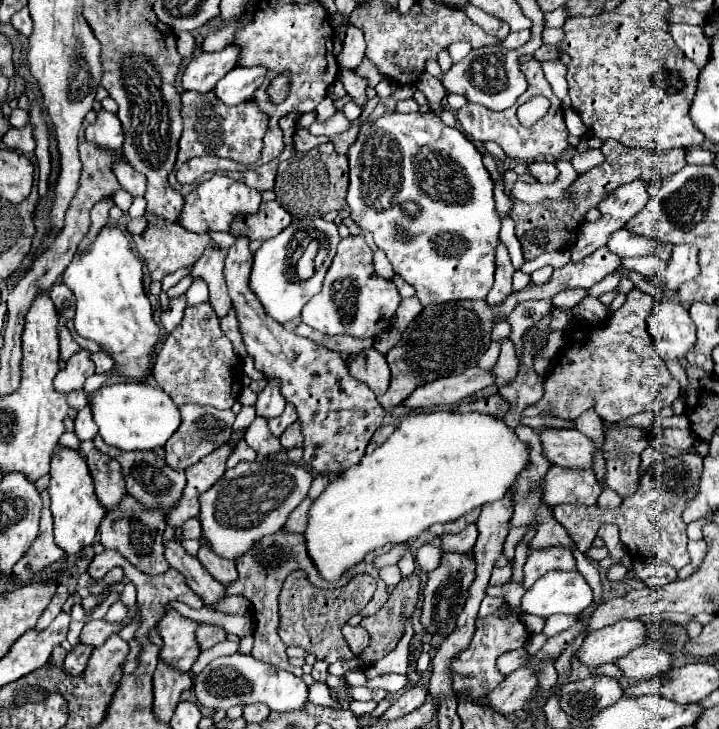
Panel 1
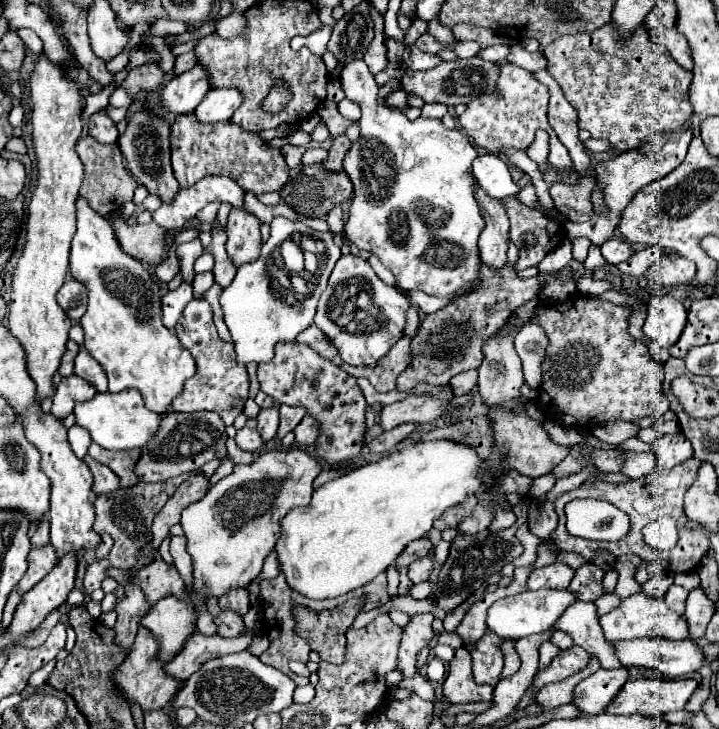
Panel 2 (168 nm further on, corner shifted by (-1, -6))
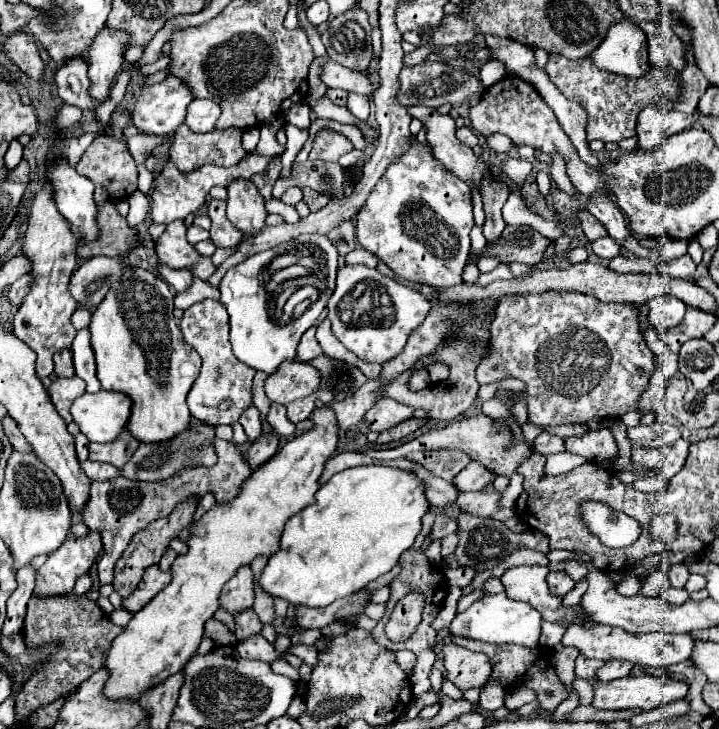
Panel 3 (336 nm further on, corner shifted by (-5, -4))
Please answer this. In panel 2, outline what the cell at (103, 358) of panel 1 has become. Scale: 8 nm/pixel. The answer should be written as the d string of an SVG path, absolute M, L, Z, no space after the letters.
M83 346L75 358L75 374L81 376L83 380L87 380L89 384L93 384L97 392L107 390L107 376L103 372L103 368L97 364L97 360L93 360L89 356L89 352Z

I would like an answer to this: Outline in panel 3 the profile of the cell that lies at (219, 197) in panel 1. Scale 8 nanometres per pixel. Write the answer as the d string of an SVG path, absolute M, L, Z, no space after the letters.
M251 152L245 160L245 164L237 164L237 168L223 168L223 166L215 166L215 164L207 164L205 168L199 168L197 172L191 174L183 174L177 172L177 168L173 168L173 162L167 162L161 170L161 174L155 178L155 188L151 194L151 220L157 224L171 224L175 220L185 220L189 214L193 214L201 204L205 204L205 198L209 194L209 190L213 186L223 186L227 188L233 180L249 180L249 176L253 176L255 172L265 170L265 166L269 164L273 156L261 156Z

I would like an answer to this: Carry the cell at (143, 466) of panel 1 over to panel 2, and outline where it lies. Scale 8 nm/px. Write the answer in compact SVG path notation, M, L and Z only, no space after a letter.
M95 442L89 446L89 456L95 458L97 462L109 466L121 480L121 486L123 488L129 488L133 486L133 482L137 484L137 476L133 474L133 466L137 464L139 460L139 450L105 450L101 446L97 446Z

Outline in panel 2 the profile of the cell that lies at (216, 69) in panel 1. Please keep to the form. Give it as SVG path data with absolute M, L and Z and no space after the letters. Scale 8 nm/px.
M201 66L175 76L159 90L159 100L171 114L191 114L201 98L209 92L209 78Z

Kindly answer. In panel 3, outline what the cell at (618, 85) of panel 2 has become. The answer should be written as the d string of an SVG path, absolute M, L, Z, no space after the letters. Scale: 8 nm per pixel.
M549 54L545 64L545 72L549 74L551 82L569 98L583 104L589 116L587 124L587 140L603 140L603 142L619 142L625 138L635 136L637 116L645 106L655 104L669 104L681 100L683 84L679 80L679 72L675 68L655 68L651 66L645 76L627 78L621 74L613 74L601 70L593 64L591 56L583 56L579 60L569 60L561 54Z

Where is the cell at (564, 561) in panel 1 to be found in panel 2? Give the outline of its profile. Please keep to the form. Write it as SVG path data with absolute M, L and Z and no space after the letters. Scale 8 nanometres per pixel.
M553 562L545 568L533 568L529 574L529 590L541 590L541 588L551 588L551 590L565 590L573 578L575 570L571 570L565 564Z

